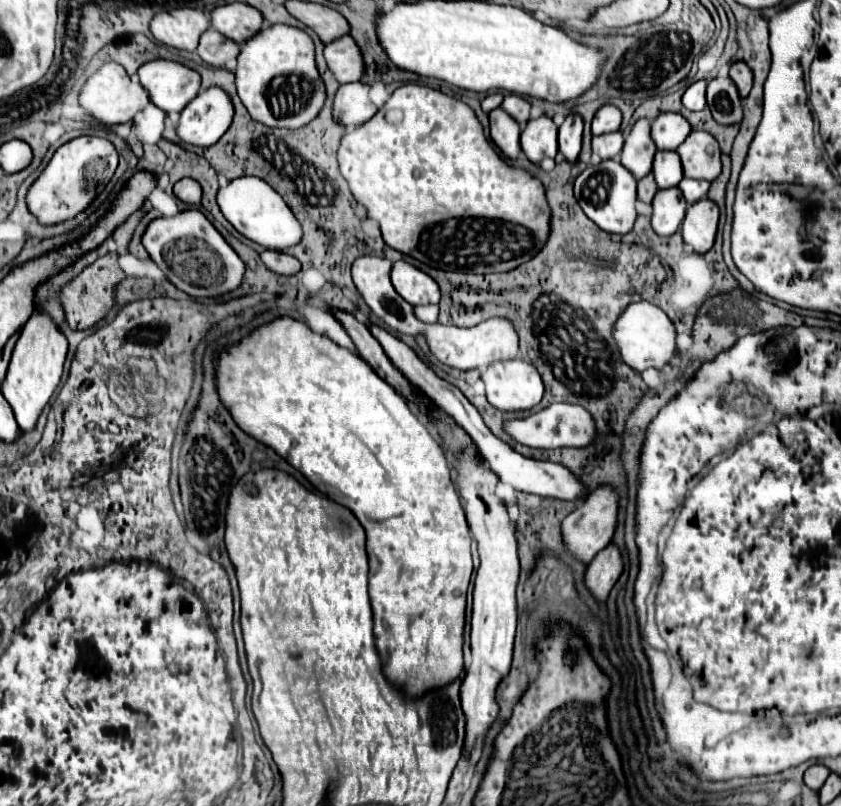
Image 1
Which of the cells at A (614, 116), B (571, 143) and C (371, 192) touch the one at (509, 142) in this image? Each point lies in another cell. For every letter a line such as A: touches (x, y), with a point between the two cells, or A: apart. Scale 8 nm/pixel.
A: apart
B: apart
C: touches (499, 152)

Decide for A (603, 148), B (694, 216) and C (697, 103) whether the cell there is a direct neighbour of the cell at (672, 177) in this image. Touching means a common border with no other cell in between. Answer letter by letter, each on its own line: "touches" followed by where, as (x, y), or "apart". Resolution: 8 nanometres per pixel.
A: apart
B: apart
C: apart

